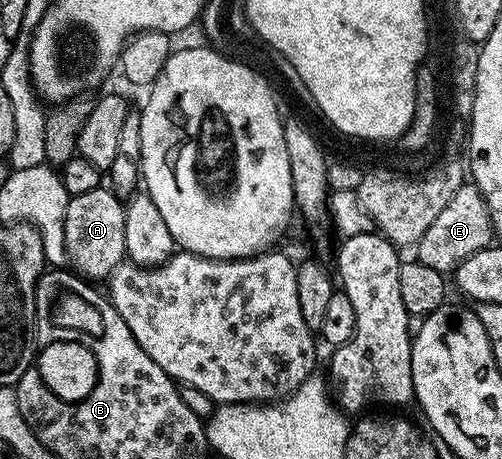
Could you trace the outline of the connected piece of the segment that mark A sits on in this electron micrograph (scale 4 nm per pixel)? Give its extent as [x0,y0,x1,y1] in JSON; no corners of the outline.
[65,185,125,280]

